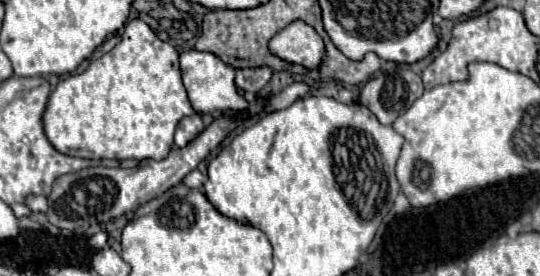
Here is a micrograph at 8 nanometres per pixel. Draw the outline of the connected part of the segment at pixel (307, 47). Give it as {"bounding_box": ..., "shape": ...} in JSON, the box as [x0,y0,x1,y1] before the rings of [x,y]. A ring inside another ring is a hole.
{"bounding_box":[269,20,323,70],"shape":[[[297,20],[283,28],[269,40],[269,52],[289,64],[299,64],[307,70],[313,70],[323,60],[323,40],[319,34],[305,22]]]}

